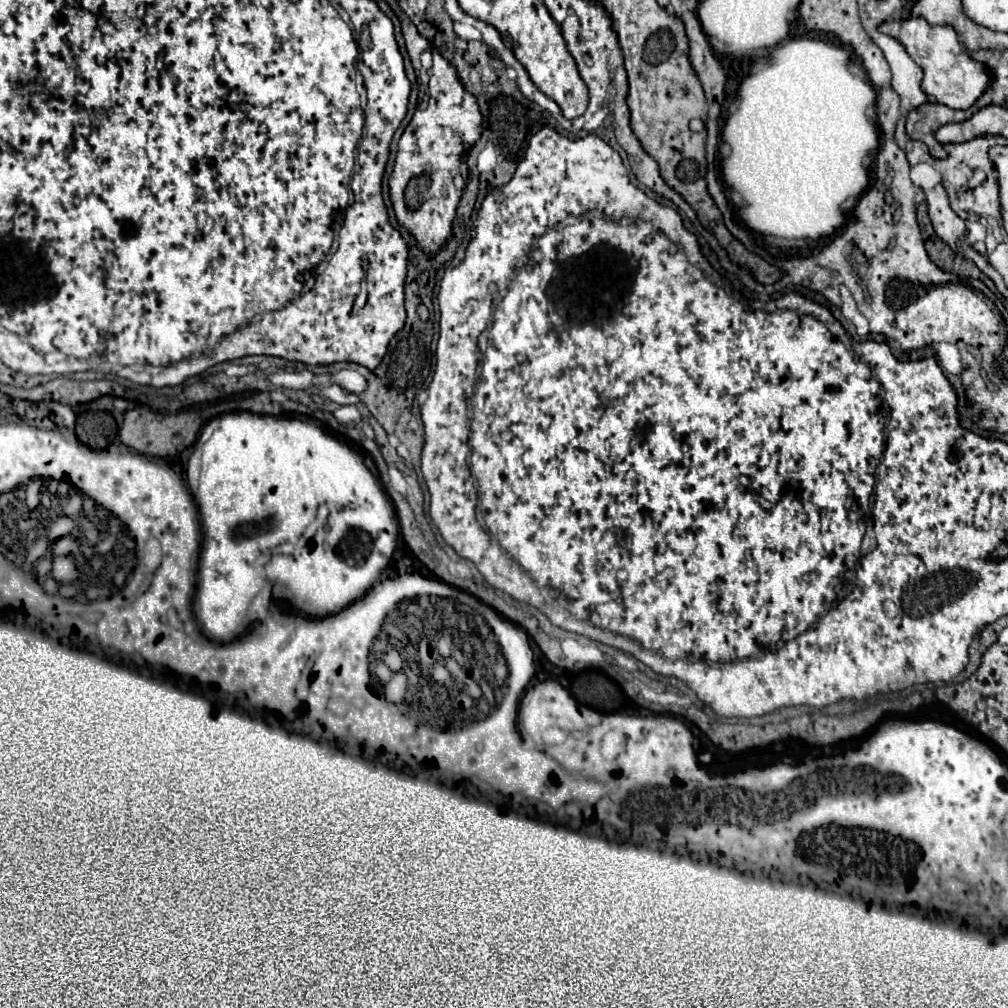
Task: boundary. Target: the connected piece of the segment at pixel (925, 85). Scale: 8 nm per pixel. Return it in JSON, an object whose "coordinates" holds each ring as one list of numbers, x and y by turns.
{"coordinates":[[910,17,904,21,890,21,880,25,880,31,900,41,906,49,906,53,914,59,916,65,924,71,922,77,922,91,928,97,934,97,938,103,948,105,952,109,970,109,974,101,986,91,990,75,986,67,978,61,974,61,962,43,958,41,958,35,952,27,942,25,928,25,922,17]]}

